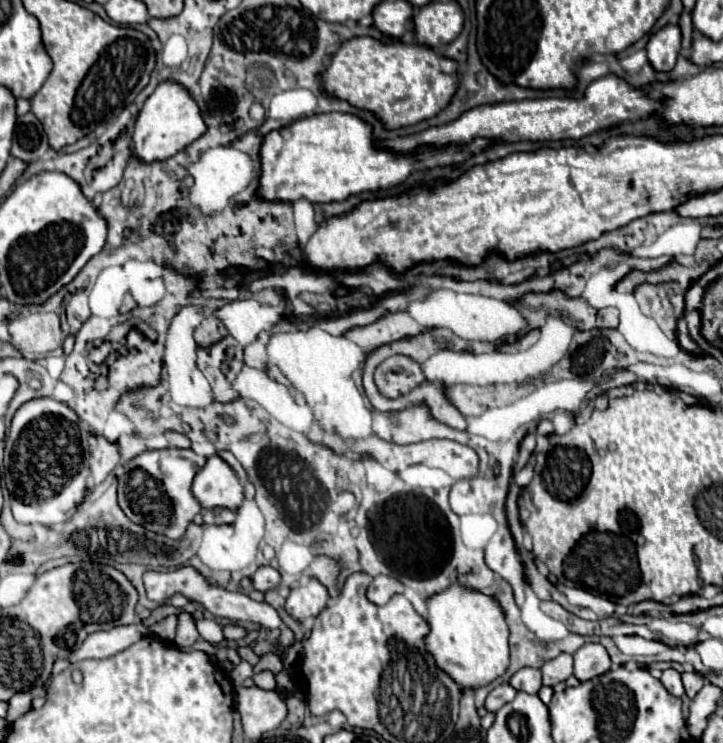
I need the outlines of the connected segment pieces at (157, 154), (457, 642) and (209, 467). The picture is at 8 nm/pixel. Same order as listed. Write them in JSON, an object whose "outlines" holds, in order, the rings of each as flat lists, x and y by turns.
{"outlines":[[[162,82,158,88,146,98,142,110,136,116,134,132,132,132,132,156,150,164,156,160,166,160,176,152,184,150,190,142,206,132,206,124,202,122,200,110,192,96,176,82]],[[452,584,426,600,426,622,430,632,424,636,426,652,436,660,458,686,480,688,494,682,508,668,508,624,500,602,476,588]],[[220,456,208,458,206,466,196,474,192,490,202,508,222,506,236,510,244,500,244,488,236,472]]]}

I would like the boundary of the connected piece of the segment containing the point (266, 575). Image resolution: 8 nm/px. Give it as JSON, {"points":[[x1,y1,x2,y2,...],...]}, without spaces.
{"points":[[262,566,258,568,258,572,252,578,252,584,256,590,266,592,266,590,274,590,280,584,280,572,272,566]]}

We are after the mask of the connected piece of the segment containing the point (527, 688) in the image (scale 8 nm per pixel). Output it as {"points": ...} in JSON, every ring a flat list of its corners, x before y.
{"points":[[520,668,512,678,510,678,510,686,514,690,522,690,528,694,538,694,540,686,542,686,542,676,538,668]]}

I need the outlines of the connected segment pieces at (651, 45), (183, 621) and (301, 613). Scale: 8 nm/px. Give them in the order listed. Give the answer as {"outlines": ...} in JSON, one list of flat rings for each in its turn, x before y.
{"outlines":[[[664,26,650,36,646,44,646,54,656,72,670,72,676,64,680,52,680,28]],[[180,614,178,620,180,620,180,624,178,624,178,632,176,632,174,642,178,646,192,646,200,636,194,626,194,618,190,614]],[[308,580,306,584,300,584,290,590,290,596,286,600,286,612,302,622,306,618,316,618,328,602,328,590,318,580]]]}

